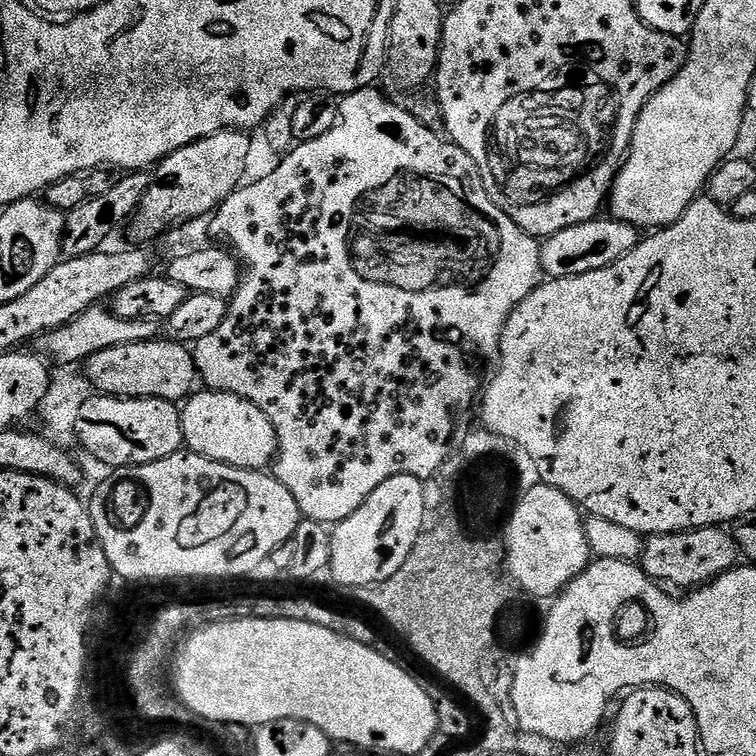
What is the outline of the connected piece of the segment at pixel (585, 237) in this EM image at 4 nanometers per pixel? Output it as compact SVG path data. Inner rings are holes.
M597 218L578 226L566 226L566 230L558 230L558 234L547 237L540 245L543 275L557 280L570 278L574 274L590 274L590 270L602 270L618 262L618 258L630 254L630 250L634 250L641 239L641 229L611 218Z

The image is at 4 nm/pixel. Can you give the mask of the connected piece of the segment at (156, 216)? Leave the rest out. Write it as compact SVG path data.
M244 130L215 132L213 136L180 148L155 165L152 185L146 190L130 221L132 236L136 239L133 241L152 240L162 235L171 224L215 213L222 201L230 198L230 194L245 183L244 171L248 168L248 155L252 152L252 140L248 136L251 135Z

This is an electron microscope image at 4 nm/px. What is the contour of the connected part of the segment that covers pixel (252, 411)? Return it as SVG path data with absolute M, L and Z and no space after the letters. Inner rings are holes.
M197 391L187 397L180 421L187 451L235 468L264 470L275 461L278 449L274 426L270 418L266 418L266 414L246 398L229 392Z

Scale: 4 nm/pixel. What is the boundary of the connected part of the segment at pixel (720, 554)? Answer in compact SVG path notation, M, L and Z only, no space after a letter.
M717 526L649 536L645 539L644 553L640 556L639 563L647 576L661 585L676 590L695 590L702 584L718 579L723 572L737 567L736 556L738 557L736 541L723 527Z

